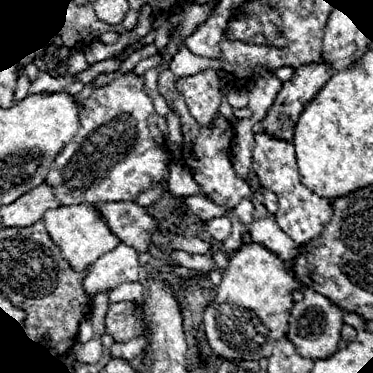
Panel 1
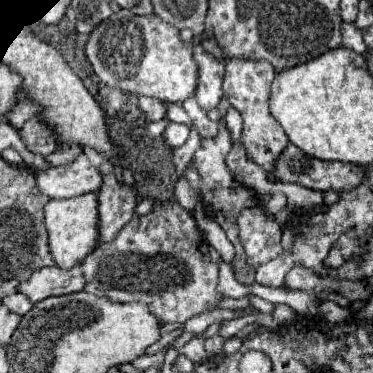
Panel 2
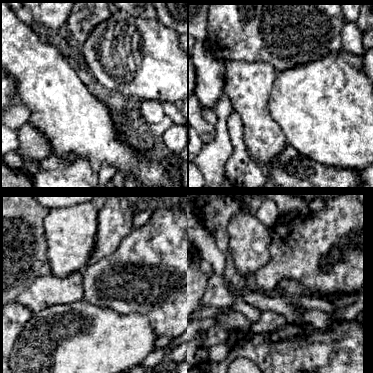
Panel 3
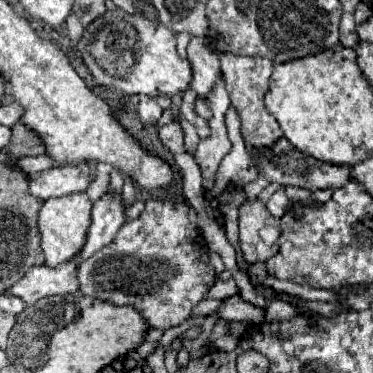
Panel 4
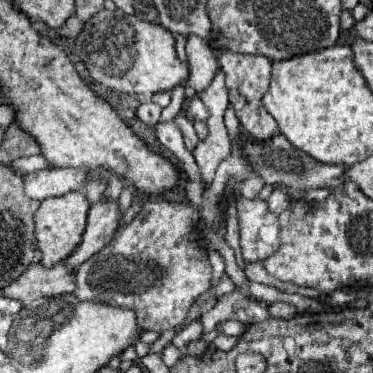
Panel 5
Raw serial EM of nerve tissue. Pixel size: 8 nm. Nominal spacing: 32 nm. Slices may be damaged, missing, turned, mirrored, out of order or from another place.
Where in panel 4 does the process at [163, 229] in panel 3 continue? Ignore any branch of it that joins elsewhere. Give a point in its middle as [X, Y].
[157, 263]

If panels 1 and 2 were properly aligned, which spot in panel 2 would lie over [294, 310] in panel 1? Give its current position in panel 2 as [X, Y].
[175, 23]

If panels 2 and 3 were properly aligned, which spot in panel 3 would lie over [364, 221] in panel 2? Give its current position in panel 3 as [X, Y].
[354, 229]

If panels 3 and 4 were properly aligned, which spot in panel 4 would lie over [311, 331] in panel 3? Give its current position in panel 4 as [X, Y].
[321, 323]

